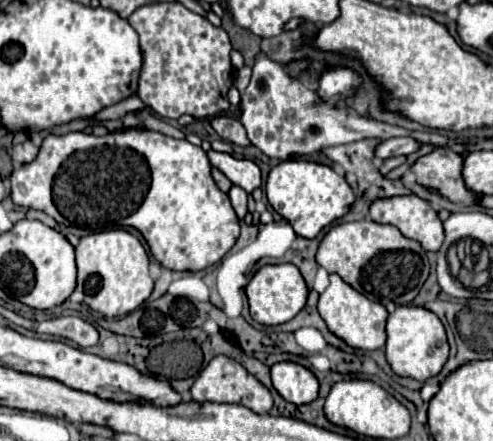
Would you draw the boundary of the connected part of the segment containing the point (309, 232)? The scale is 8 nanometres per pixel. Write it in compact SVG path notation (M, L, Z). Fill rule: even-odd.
M285 160L271 168L265 192L273 210L279 212L285 220L289 220L297 236L303 238L315 238L331 222L345 216L355 200L351 186L341 174L337 174L327 164L311 160Z

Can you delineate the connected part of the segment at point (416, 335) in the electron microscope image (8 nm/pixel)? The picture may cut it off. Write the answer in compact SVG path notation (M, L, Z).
M399 306L387 318L387 346L385 346L387 362L391 364L393 372L399 376L409 376L415 380L425 382L427 378L441 372L443 364L449 356L449 344L445 336L445 326L427 308L421 306Z

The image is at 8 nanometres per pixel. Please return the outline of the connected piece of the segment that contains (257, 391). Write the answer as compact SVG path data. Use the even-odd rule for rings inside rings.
M215 356L197 376L197 380L191 386L191 396L197 402L227 402L227 404L243 404L247 408L251 408L257 414L267 414L273 406L273 396L271 392L259 384L259 380L255 380L255 376L251 376L247 372L245 376L245 368L235 362L229 356Z

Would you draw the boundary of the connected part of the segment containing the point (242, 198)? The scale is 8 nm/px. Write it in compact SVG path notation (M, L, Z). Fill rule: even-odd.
M233 186L229 190L229 198L231 198L231 204L233 204L237 216L243 220L247 214L247 192L243 192L243 188L239 188L239 186Z

